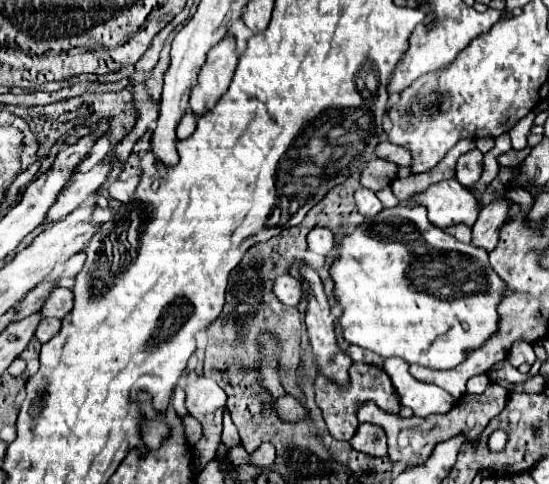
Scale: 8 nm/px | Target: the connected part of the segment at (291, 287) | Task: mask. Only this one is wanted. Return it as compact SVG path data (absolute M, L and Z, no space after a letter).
M281 274L281 276L277 276L277 280L273 280L273 294L277 296L277 300L281 300L281 304L295 308L299 304L299 300L303 298L301 280L297 280L289 274Z

